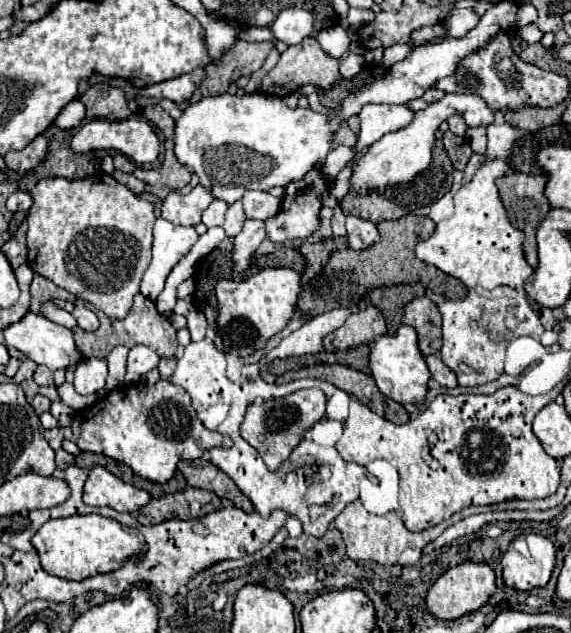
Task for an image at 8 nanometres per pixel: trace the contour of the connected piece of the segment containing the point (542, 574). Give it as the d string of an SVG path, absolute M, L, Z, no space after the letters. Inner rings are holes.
M525 535L523 537L529 549L529 557L515 551L511 545L501 559L503 579L509 587L531 591L535 587L545 587L555 567L555 545L543 535Z

